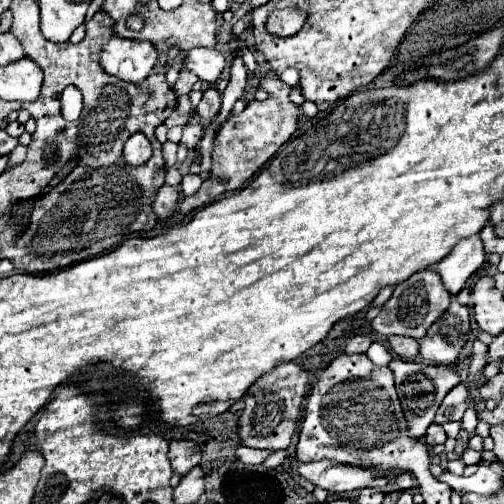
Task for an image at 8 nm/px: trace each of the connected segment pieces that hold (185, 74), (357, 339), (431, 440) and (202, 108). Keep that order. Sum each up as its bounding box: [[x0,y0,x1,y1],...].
[[173,70,198,96],[344,336,372,354],[424,424,446,446],[196,88,222,124]]

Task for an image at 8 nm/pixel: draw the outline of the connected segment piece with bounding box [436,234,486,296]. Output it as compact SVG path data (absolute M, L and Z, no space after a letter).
M478 234L460 240L454 250L436 266L436 272L442 278L444 288L456 296L466 280L486 262L486 252Z

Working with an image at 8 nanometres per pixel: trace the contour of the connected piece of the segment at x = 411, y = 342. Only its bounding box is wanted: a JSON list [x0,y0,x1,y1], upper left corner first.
[388,336,418,360]

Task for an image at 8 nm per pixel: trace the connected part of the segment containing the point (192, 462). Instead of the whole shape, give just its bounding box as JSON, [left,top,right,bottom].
[168,440,200,476]

